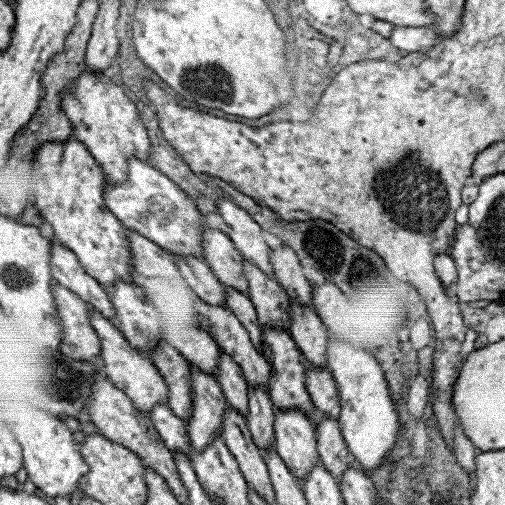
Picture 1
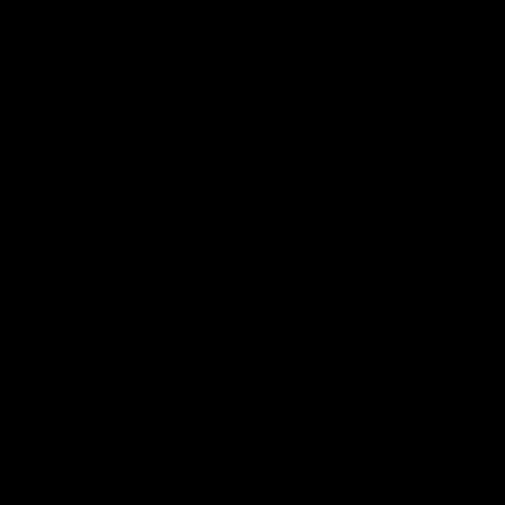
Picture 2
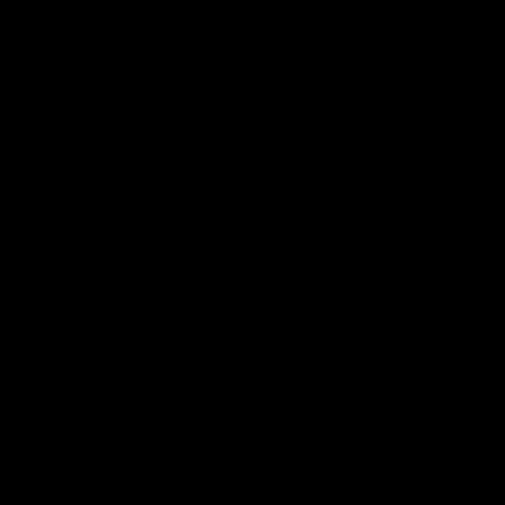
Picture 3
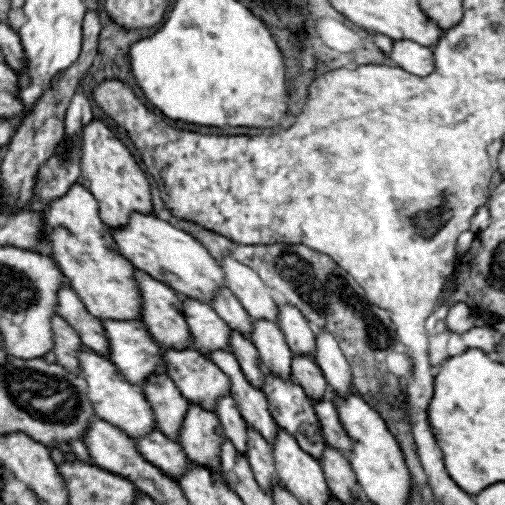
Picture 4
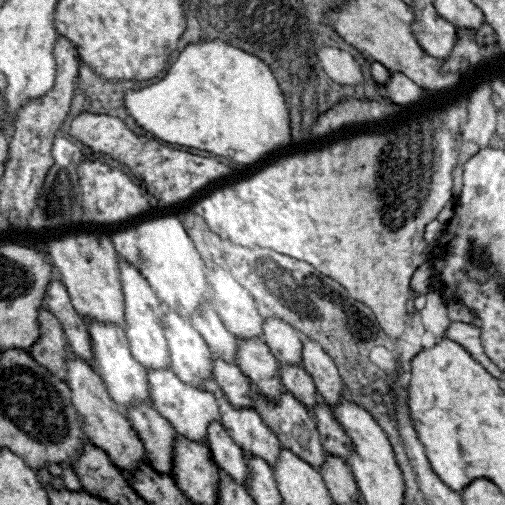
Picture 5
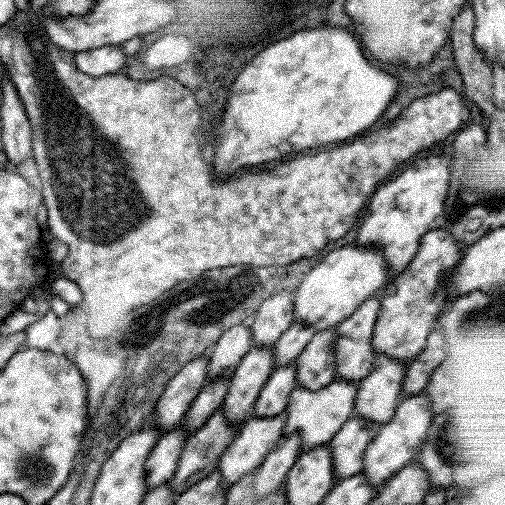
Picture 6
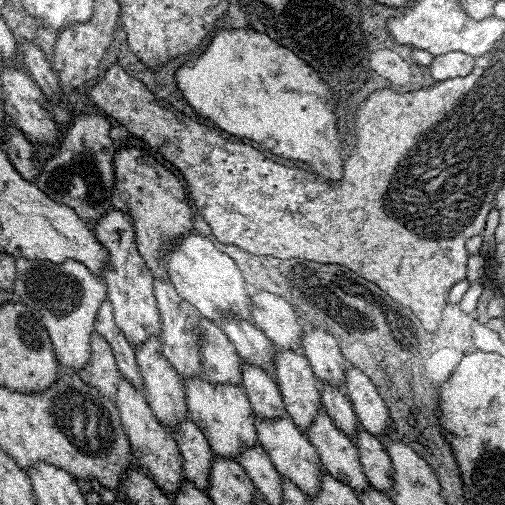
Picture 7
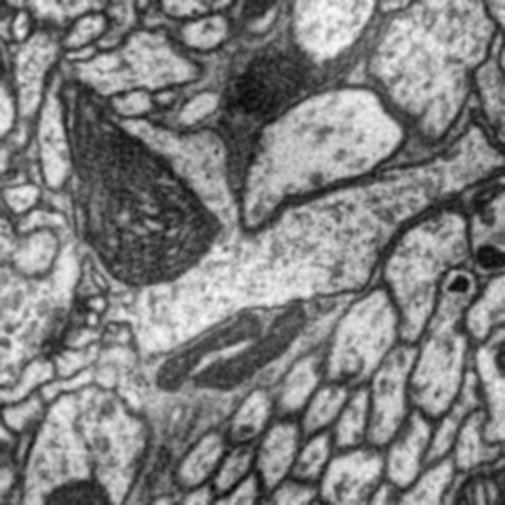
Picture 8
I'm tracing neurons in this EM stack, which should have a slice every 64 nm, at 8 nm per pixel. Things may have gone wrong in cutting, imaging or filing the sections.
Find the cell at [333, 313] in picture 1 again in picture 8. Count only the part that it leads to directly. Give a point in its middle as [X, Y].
[197, 468]

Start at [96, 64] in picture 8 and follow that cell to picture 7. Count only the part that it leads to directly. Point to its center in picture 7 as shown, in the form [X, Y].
[435, 23]

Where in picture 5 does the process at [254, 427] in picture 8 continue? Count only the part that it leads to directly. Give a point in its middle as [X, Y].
[286, 345]

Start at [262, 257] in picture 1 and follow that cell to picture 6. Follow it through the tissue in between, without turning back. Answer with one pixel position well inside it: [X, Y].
[275, 315]

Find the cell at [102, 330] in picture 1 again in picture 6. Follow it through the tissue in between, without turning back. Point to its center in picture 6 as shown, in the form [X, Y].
[403, 437]

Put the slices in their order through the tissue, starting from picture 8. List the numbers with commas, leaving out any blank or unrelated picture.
8, 7, 6, 5, 4, 1

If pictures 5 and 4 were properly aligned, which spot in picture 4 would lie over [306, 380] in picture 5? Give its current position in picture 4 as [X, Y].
[320, 383]

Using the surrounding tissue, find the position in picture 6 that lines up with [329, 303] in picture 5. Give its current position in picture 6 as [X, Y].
[186, 305]

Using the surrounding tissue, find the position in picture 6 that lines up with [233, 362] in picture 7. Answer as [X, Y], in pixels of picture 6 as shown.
[299, 373]

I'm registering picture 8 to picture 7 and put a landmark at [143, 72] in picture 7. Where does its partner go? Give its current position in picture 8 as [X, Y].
[447, 129]

